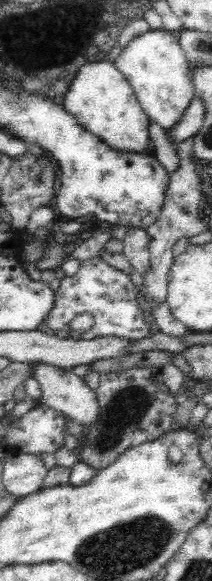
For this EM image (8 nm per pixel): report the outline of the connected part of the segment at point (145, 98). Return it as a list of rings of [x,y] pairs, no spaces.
[[[149,29],[132,38],[132,41],[122,48],[113,64],[130,84],[144,115],[160,124],[164,132],[176,124],[195,97],[184,52],[177,35],[172,32]]]

